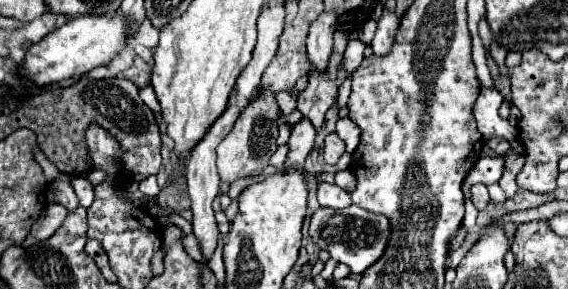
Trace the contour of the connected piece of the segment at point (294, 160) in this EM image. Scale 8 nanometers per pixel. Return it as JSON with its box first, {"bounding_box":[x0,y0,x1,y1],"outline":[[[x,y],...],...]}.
{"bounding_box":[282,118,316,170],"outline":[[[302,118],[298,124],[294,124],[292,136],[288,140],[290,152],[288,152],[286,162],[284,162],[282,168],[284,170],[290,170],[290,168],[298,168],[300,170],[304,166],[306,156],[314,148],[314,140],[316,140],[316,128],[312,126],[312,122],[308,118]]]}

